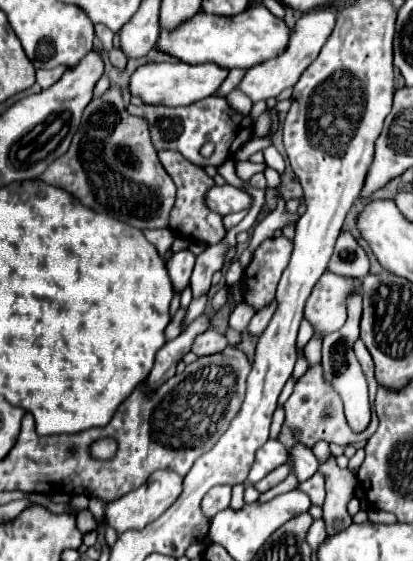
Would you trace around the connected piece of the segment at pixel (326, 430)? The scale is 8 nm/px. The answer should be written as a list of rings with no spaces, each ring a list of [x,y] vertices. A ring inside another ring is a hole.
[[[322,365],[310,367],[296,383],[294,393],[290,395],[290,399],[284,403],[286,409],[286,419],[282,425],[282,431],[278,435],[278,441],[286,447],[286,451],[290,453],[298,443],[306,445],[308,449],[312,449],[318,441],[326,441],[326,443],[334,443],[334,445],[352,445],[352,443],[364,443],[378,427],[378,417],[376,413],[372,413],[372,421],[370,425],[362,431],[362,433],[354,433],[346,421],[344,415],[344,407],[342,407],[342,399],[340,395],[336,395],[336,391],[332,389],[332,385],[324,379],[324,371]]]

